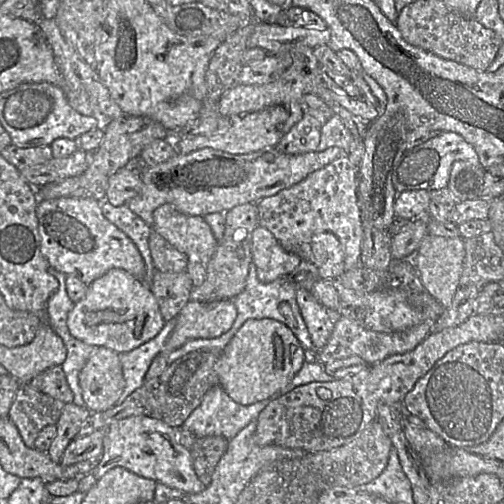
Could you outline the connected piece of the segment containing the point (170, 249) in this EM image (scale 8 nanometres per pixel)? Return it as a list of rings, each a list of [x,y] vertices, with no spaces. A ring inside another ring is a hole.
[[[151,232],[148,247],[154,272],[178,273],[186,269],[188,259],[156,232]]]

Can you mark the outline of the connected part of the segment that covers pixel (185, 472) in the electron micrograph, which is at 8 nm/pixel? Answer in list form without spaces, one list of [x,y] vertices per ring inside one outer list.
[[[144,415],[131,416],[111,424],[105,429],[101,460],[92,473],[101,478],[111,469],[123,467],[141,477],[182,490],[187,494],[205,490],[206,486],[199,480],[193,468],[190,449],[177,440],[179,429]]]

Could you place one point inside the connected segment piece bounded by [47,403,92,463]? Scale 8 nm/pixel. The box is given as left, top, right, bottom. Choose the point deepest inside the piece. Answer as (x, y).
(72, 418)

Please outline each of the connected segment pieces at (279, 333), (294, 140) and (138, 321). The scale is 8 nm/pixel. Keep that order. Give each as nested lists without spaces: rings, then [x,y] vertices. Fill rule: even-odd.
[[[273,319],[247,320],[220,353],[215,372],[220,385],[231,399],[250,405],[269,399],[283,389],[309,358],[293,331]]]
[[[309,113],[286,133],[277,145],[277,149],[286,154],[304,154],[318,151],[322,125]]]
[[[111,269],[92,281],[85,296],[74,303],[67,317],[71,336],[86,344],[118,353],[131,351],[151,340],[164,324],[165,320],[150,287],[122,269]]]

